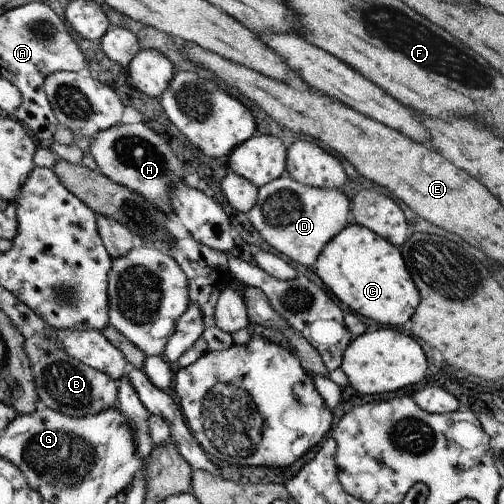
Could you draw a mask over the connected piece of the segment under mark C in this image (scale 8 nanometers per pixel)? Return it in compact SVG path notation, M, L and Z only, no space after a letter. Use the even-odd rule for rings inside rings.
M357 223L348 225L337 234L318 255L313 270L317 274L317 281L342 304L346 304L352 313L362 314L382 326L402 326L411 320L416 307L420 304L419 290L404 264L404 258L399 247L394 246L385 238L379 237L366 227Z

